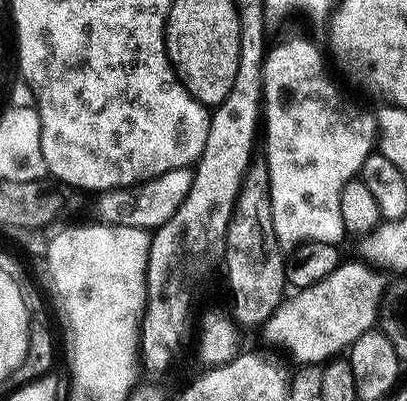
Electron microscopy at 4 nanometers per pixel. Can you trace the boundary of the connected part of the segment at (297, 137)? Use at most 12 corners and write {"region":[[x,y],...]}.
{"region":[[321,50],[265,56],[274,232],[340,243],[343,184],[379,138]]}

